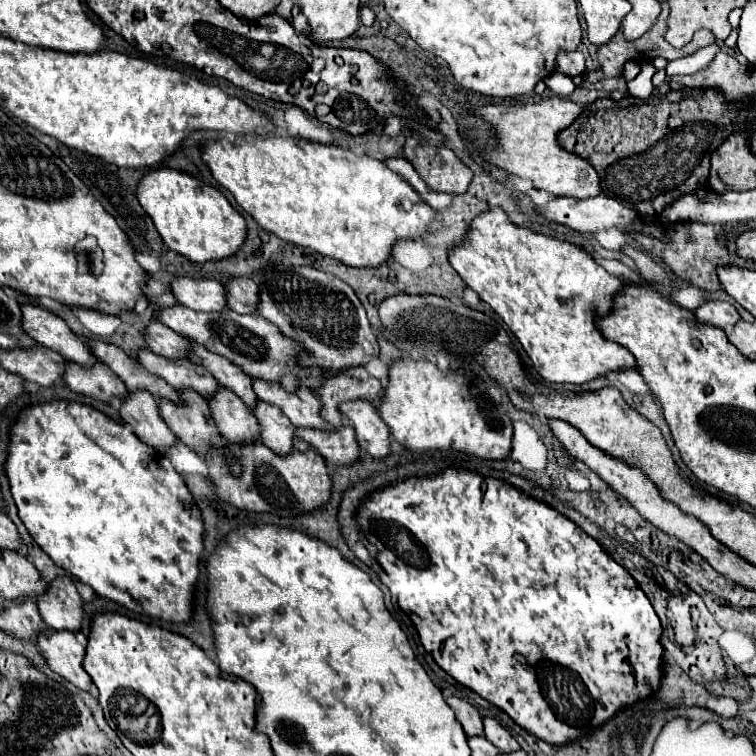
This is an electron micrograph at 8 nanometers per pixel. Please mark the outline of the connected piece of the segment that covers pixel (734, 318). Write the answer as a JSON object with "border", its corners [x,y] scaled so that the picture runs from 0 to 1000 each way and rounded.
{"border":[[[933,398],[927,406],[922,406],[919,411],[922,425],[930,425],[933,430],[946,430],[946,433],[970,433],[980,419],[975,414],[975,409],[962,401],[962,398]]]}

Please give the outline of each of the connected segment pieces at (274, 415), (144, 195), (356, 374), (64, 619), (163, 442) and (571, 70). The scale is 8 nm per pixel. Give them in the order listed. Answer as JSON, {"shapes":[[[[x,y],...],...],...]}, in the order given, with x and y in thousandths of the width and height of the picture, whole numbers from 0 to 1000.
{"shapes":[[[[343,530],[337,538],[337,552],[345,562],[348,586],[366,602],[382,602],[388,597],[388,573],[390,562],[377,552],[369,538]]],[[[226,221],[200,226],[181,247],[181,263],[200,284],[216,321],[255,348],[292,345],[311,337],[327,316],[321,284],[306,274],[290,250]]],[[[470,485],[462,491],[451,491],[448,496],[433,493],[430,509],[422,515],[425,530],[427,530],[427,554],[448,567],[448,562],[456,562],[459,552],[448,544],[448,536],[456,530],[488,530],[496,538],[504,536],[507,530],[509,512],[504,509],[501,501],[488,496],[483,485]]],[[[91,763],[73,766],[57,790],[49,792],[57,821],[70,835],[107,835],[110,827],[110,792]]],[[[179,517],[171,520],[168,530],[160,533],[157,549],[165,560],[171,560],[179,570],[179,575],[208,594],[210,599],[221,599],[237,581],[231,581],[231,573],[226,573],[224,562],[216,557],[210,546],[208,528],[194,517]]],[[[739,67],[739,75],[734,78],[737,94],[753,99],[753,102],[763,102],[774,97],[774,75],[769,73],[769,67]]]]}

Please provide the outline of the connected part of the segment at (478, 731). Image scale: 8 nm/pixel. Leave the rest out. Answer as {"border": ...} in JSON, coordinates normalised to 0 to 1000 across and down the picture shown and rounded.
{"border":[[[594,922],[591,930],[602,940],[607,956],[612,959],[612,964],[620,975],[639,972],[639,951],[636,951],[636,946],[631,943],[631,938],[626,933],[620,933],[618,927],[610,927],[604,922]]]}

